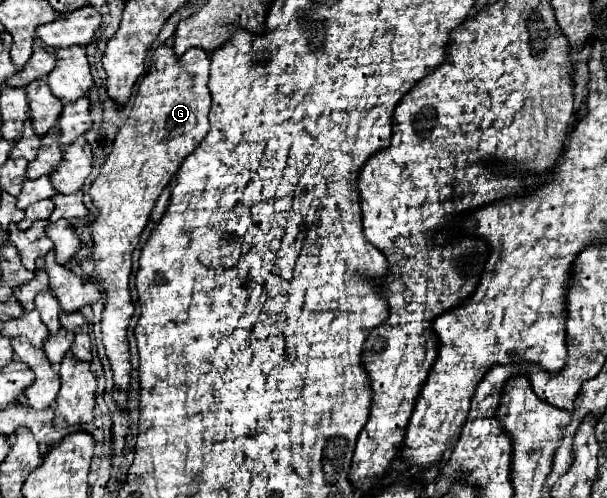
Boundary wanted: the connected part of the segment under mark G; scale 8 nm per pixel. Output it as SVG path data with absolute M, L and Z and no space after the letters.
M160 44L152 52L150 70L140 82L134 108L116 134L112 152L90 186L92 204L100 210L100 216L90 226L94 240L92 254L88 260L80 262L80 266L86 276L92 276L100 284L106 296L102 312L102 342L114 372L114 400L120 408L126 406L126 390L132 370L126 342L126 328L134 314L134 304L128 290L132 250L138 244L140 232L144 230L162 188L170 184L176 168L190 152L198 148L208 132L208 68L210 52L190 48L178 56L174 48Z

